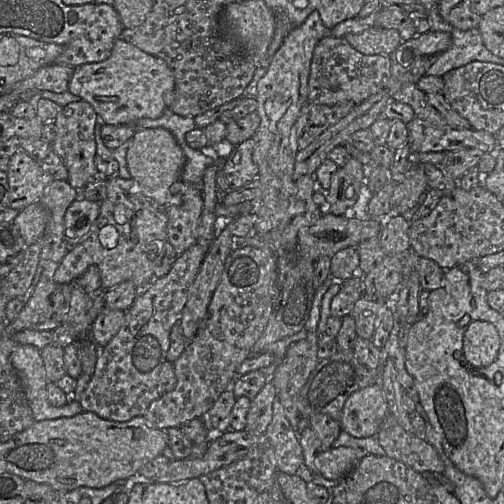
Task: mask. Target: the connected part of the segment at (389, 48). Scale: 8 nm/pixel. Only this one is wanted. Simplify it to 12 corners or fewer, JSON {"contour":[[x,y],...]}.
{"contour":[[373,26],[344,38],[365,55],[391,55],[400,32]]}

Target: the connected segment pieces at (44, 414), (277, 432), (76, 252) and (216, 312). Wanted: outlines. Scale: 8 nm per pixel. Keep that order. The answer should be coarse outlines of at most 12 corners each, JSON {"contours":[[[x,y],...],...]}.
{"contours":[[[16,345],[10,360],[35,421],[74,416],[79,400],[48,401],[46,370],[35,346]],[[277,396],[266,436],[278,471],[307,484],[315,474],[304,463],[299,432]],[[107,179],[87,236],[54,274],[90,266],[102,288],[154,280],[147,246],[167,242],[167,215],[133,179]],[[276,255],[226,258],[206,317],[144,415],[207,416],[278,302]]]}

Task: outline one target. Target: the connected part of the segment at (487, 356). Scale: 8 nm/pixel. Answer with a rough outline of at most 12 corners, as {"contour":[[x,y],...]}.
{"contour":[[472,322],[463,352],[474,368],[491,365],[500,339],[489,322]]}

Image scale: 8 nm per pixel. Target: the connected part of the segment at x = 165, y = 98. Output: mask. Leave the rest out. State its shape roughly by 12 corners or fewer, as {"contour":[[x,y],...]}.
{"contour":[[120,37],[77,67],[68,91],[109,125],[173,102],[163,59]]}

